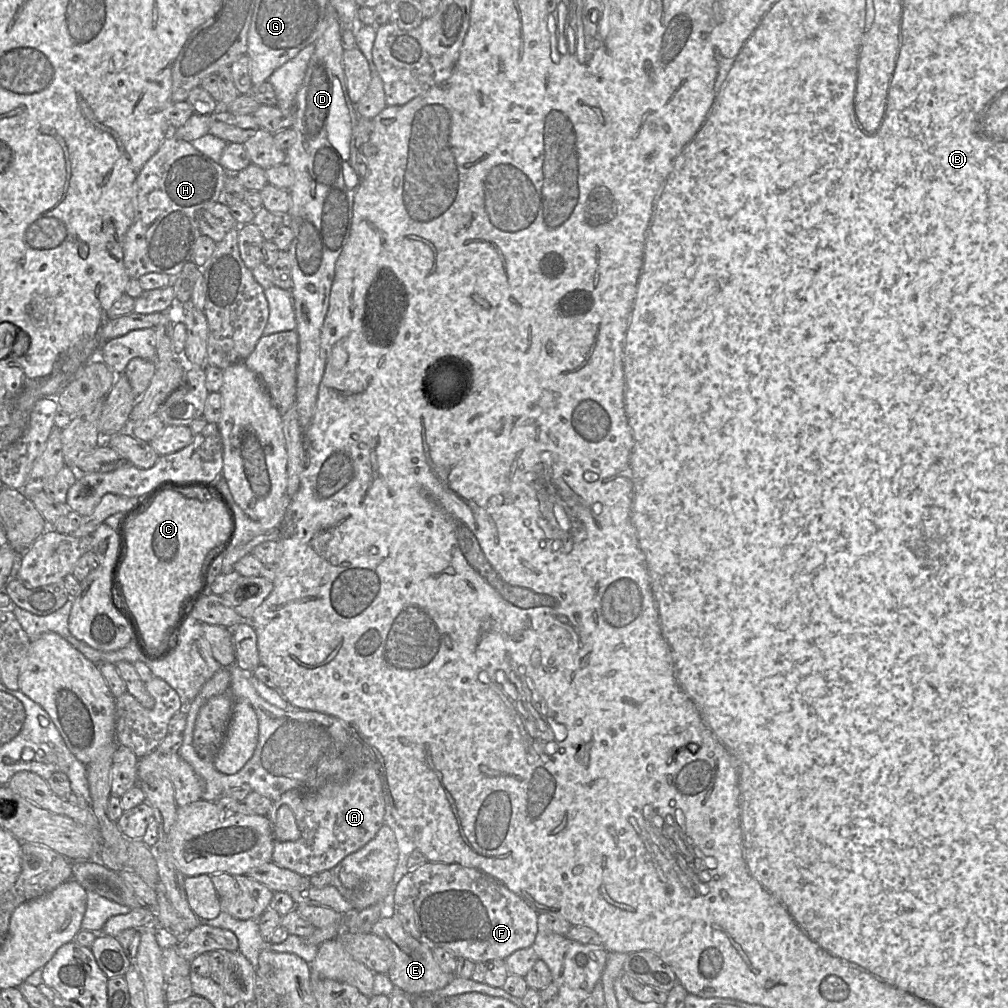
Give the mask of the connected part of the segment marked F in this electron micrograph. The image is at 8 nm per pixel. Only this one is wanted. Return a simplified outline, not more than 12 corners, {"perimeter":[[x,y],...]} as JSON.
{"perimeter":[[430,861],[394,917],[474,963],[532,947],[538,912],[496,879]]}

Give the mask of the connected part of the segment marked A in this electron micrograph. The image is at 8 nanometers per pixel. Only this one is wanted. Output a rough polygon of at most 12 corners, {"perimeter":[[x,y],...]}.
{"perimeter":[[378,764],[289,790],[272,862],[331,871],[385,824]]}

